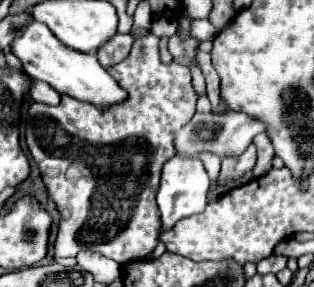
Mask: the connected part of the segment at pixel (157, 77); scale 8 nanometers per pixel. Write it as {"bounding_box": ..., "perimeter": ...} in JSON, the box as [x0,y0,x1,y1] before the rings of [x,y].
{"bounding_box":[25,33,197,264],"perimeter":[[[149,33],[135,41],[129,57],[115,65],[115,69],[109,69],[109,73],[129,93],[129,99],[123,105],[103,111],[91,107],[91,103],[63,95],[57,107],[33,101],[27,109],[25,143],[61,213],[55,257],[75,257],[79,251],[89,249],[123,264],[145,258],[159,243],[161,217],[155,195],[159,189],[161,167],[175,155],[173,135],[195,115],[197,93],[191,83],[191,71],[175,61],[163,63],[159,59],[159,39]]]}

